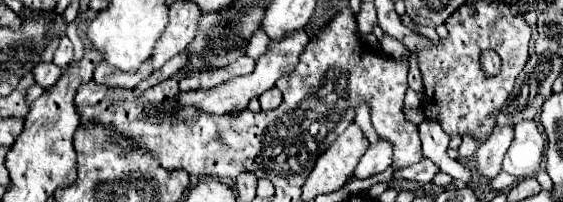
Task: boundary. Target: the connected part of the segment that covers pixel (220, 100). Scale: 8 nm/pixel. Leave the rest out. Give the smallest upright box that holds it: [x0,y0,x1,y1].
[179,30,309,114]

